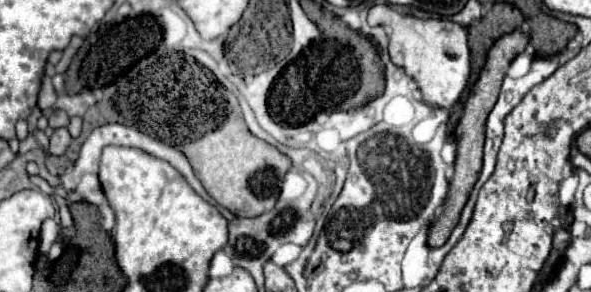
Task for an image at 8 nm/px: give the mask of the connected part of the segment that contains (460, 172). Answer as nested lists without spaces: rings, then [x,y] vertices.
[[[512,31],[504,37],[500,37],[492,49],[488,51],[488,59],[484,63],[484,69],[478,77],[478,91],[470,91],[470,97],[468,101],[464,103],[464,113],[462,113],[462,119],[458,123],[458,129],[456,129],[456,163],[454,163],[454,177],[450,181],[450,191],[448,191],[448,197],[446,197],[446,203],[444,203],[444,211],[442,215],[436,219],[436,223],[432,223],[430,227],[430,233],[428,233],[428,247],[442,247],[446,243],[446,239],[450,237],[452,229],[456,227],[458,223],[458,217],[460,217],[460,211],[478,179],[478,173],[482,169],[482,149],[484,149],[484,131],[486,131],[486,119],[488,119],[488,113],[492,111],[492,107],[496,105],[496,99],[498,99],[498,91],[500,91],[500,85],[502,85],[502,79],[506,75],[506,69],[508,65],[512,63],[512,59],[524,51],[524,47],[528,45],[530,37],[524,35],[522,31]]]

